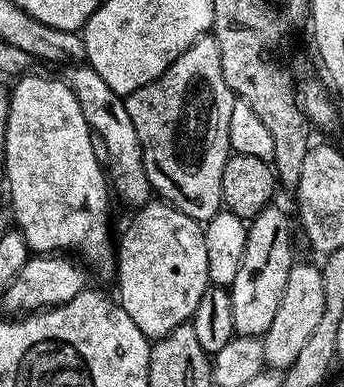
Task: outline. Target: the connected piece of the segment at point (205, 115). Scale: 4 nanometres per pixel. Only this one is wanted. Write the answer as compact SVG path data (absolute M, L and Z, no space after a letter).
M213 36L198 38L184 54L177 56L177 60L173 60L171 67L160 78L154 78L149 84L145 84L141 88L134 90L132 94L126 95L125 101L127 103L127 111L129 112L129 120L133 120L133 128L137 128L137 140L141 140L143 163L145 164L145 172L149 176L149 184L152 191L162 201L169 203L170 206L177 207L190 218L197 220L201 224L207 223L214 214L218 214L220 210L224 209L221 176L225 172L227 159L233 153L231 141L229 140L229 116L233 116L233 108L237 101L235 93L231 91L229 84L225 82L225 76L221 68L221 48L217 44L217 40Z

